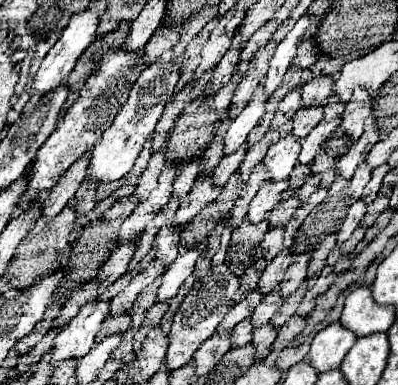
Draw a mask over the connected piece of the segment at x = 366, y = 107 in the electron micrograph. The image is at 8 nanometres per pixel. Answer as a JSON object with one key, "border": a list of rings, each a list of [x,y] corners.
{"border":[[[348,103],[346,111],[344,111],[342,127],[346,133],[352,135],[352,139],[358,139],[362,135],[362,127],[364,127],[364,121],[370,115],[370,111],[372,111],[370,103],[364,103],[362,107],[356,107],[356,103]]]}

